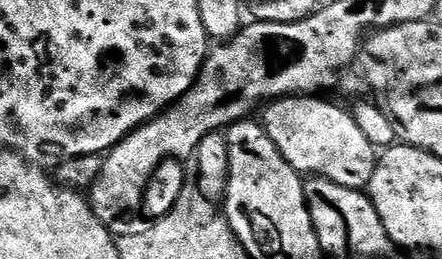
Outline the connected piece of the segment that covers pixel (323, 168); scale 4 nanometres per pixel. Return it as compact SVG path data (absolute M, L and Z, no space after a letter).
M290 96L270 101L263 110L265 131L271 136L271 140L275 140L275 146L279 148L283 160L287 160L287 164L291 164L291 168L295 168L298 174L326 178L335 184L364 191L377 167L378 147L373 146L367 136L363 136L359 124L348 109L340 110L317 97L321 96Z

